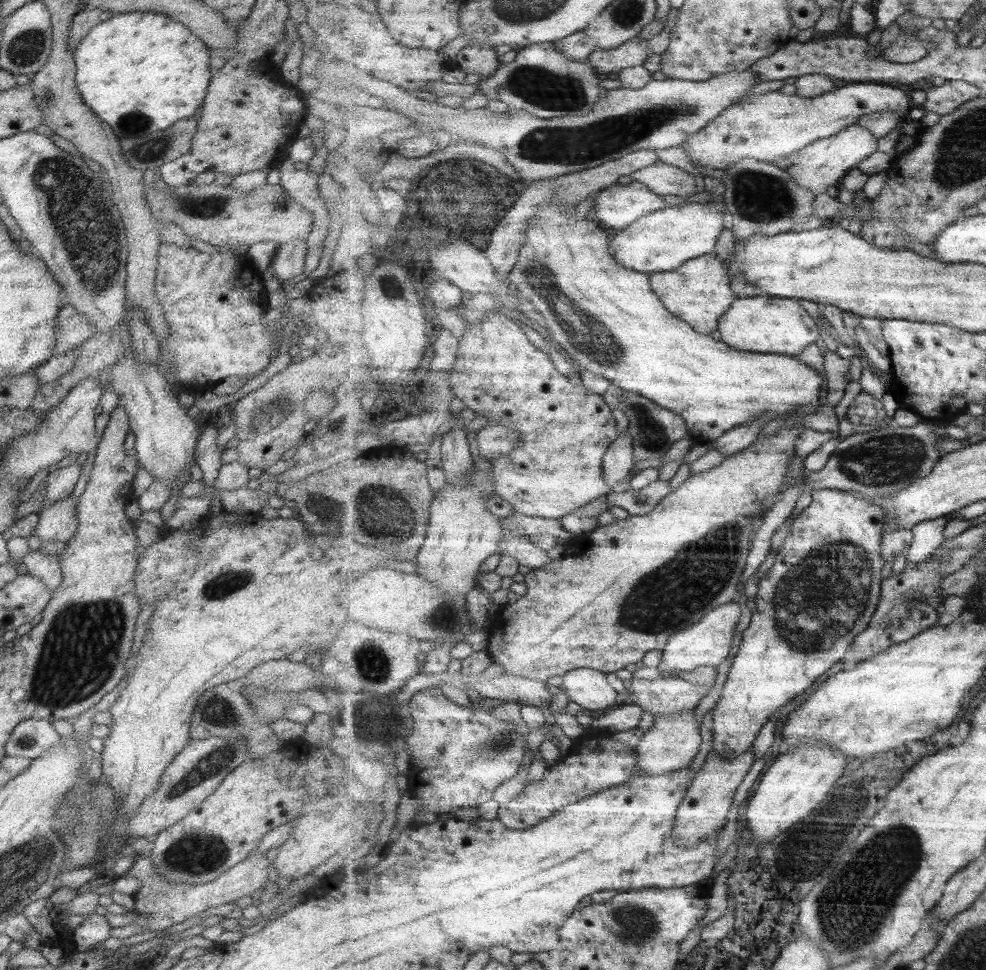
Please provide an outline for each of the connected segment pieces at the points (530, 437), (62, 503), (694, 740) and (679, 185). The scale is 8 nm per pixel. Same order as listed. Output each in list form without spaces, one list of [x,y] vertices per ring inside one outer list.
[[[493,312],[486,320],[475,324],[475,326],[467,326],[466,333],[461,339],[461,349],[459,350],[459,358],[454,372],[452,372],[453,387],[459,398],[464,400],[467,407],[470,407],[477,415],[488,418],[488,424],[498,424],[518,429],[523,434],[523,440],[519,447],[511,452],[508,456],[502,456],[492,462],[495,474],[497,476],[497,492],[506,500],[509,500],[515,510],[528,516],[544,517],[560,519],[572,514],[579,508],[585,507],[587,504],[598,500],[601,496],[610,495],[609,483],[605,479],[605,456],[608,454],[610,447],[618,440],[620,432],[618,432],[618,420],[612,414],[613,408],[605,400],[605,395],[593,393],[586,386],[572,384],[567,375],[560,374],[554,362],[550,359],[550,355],[543,352],[542,349],[536,348],[524,328],[520,327],[514,319],[508,318],[503,313]]]
[[[68,497],[47,506],[38,513],[39,521],[34,535],[42,541],[62,541],[67,544],[77,531],[79,523],[77,517],[78,503],[79,498]]]
[[[694,709],[656,718],[636,748],[639,752],[639,773],[663,775],[690,766],[694,758],[702,752],[704,736],[700,730],[702,726],[698,724]]]
[[[660,160],[631,175],[635,181],[649,185],[655,193],[662,196],[688,198],[698,192],[700,183],[690,172]]]

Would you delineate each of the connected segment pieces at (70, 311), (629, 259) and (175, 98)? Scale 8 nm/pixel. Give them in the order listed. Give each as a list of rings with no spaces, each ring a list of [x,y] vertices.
[[[71,304],[64,305],[57,316],[57,345],[54,355],[80,347],[94,333],[95,326],[86,315],[82,316]]]
[[[727,201],[688,203],[676,205],[652,212],[626,230],[614,231],[613,247],[619,263],[625,264],[626,268],[645,273],[657,273],[673,271],[683,267],[689,260],[700,258],[716,252],[722,232],[726,230]]]
[[[134,11],[113,13],[113,15],[104,22],[97,24],[90,32],[82,39],[74,52],[76,66],[75,84],[78,86],[78,96],[82,98],[82,104],[86,104],[90,108],[90,112],[94,112],[100,120],[104,120],[106,124],[112,127],[114,135],[118,138],[140,138],[154,132],[166,130],[178,122],[178,120],[186,119],[198,114],[203,107],[204,98],[208,93],[208,85],[212,73],[210,73],[210,57],[213,52],[208,51],[209,46],[188,27],[185,27],[179,20],[170,18],[168,15],[152,11]]]

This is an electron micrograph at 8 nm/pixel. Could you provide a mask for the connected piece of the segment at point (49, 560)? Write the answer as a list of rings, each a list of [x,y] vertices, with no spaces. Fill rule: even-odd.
[[[32,547],[21,560],[28,567],[31,576],[42,580],[50,592],[62,584],[63,576],[56,554],[44,554],[37,547]]]

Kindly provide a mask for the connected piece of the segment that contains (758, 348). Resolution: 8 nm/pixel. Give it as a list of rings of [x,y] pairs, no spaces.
[[[770,294],[740,296],[722,317],[719,331],[722,341],[742,351],[795,357],[816,344],[822,336],[817,320],[797,299],[772,297]]]

